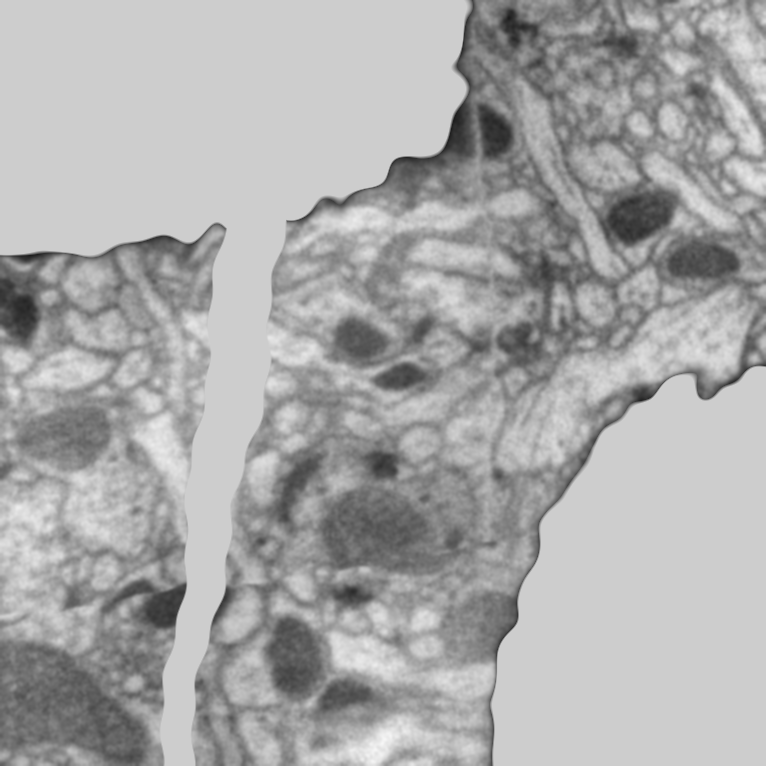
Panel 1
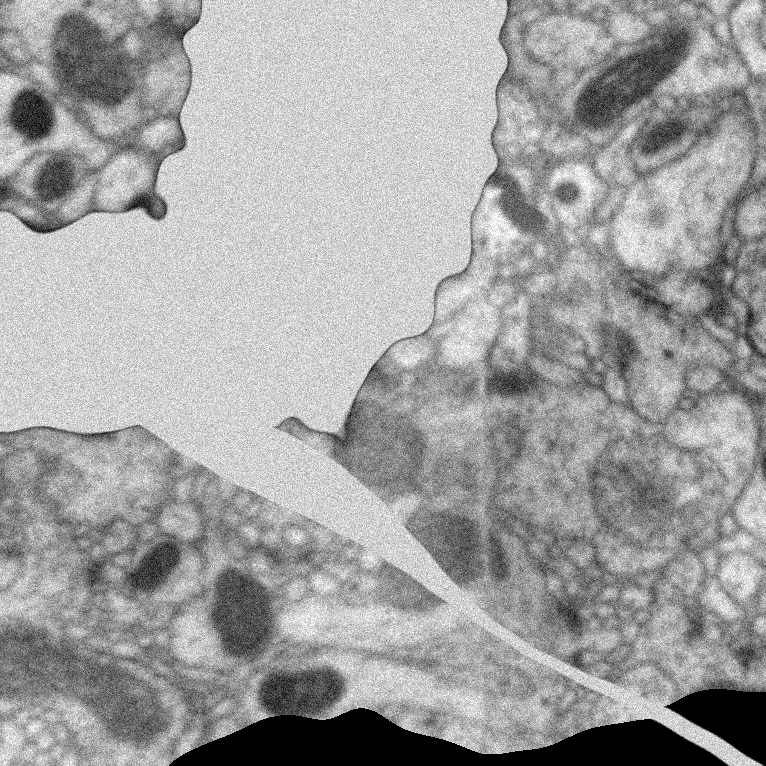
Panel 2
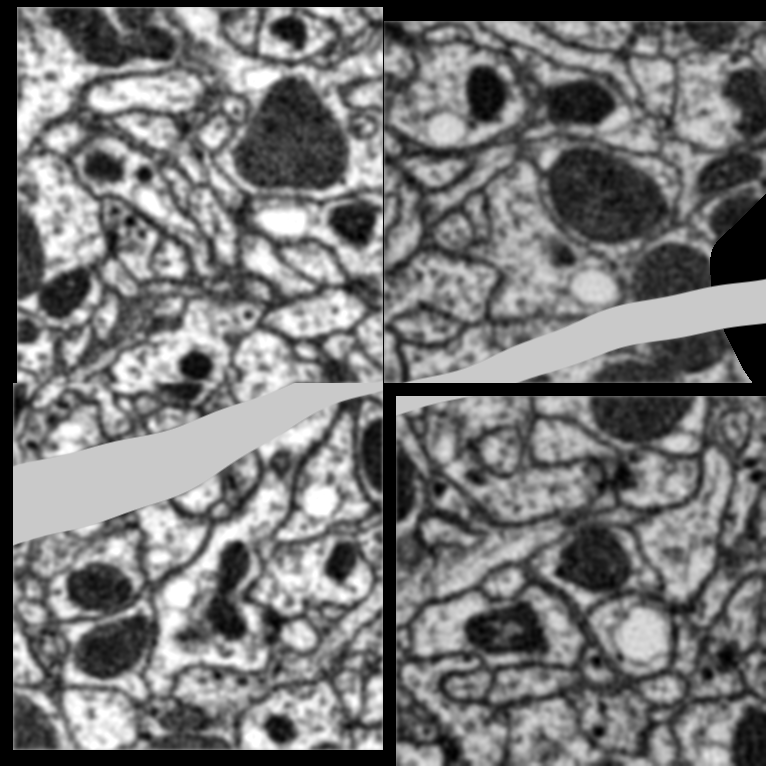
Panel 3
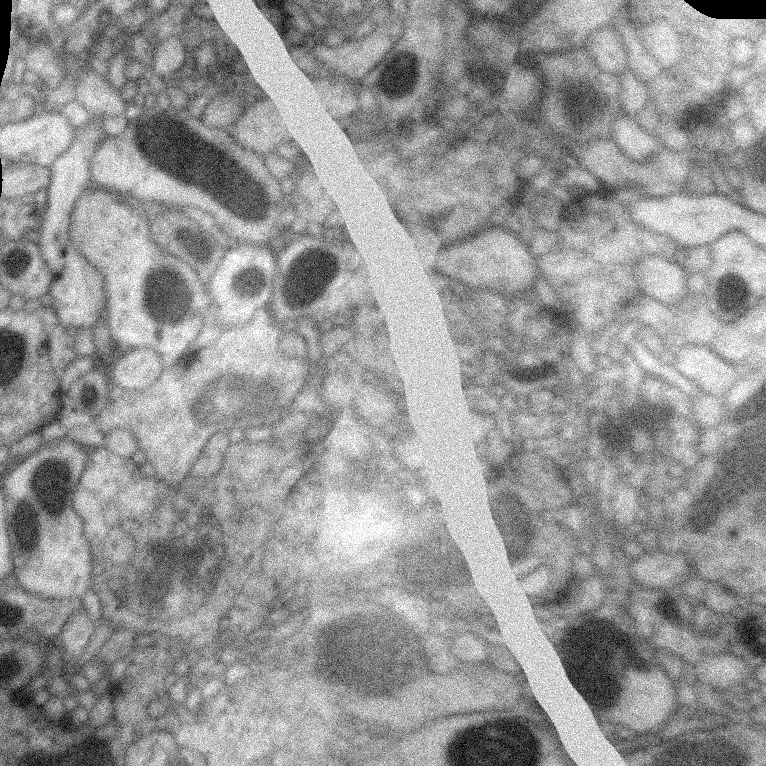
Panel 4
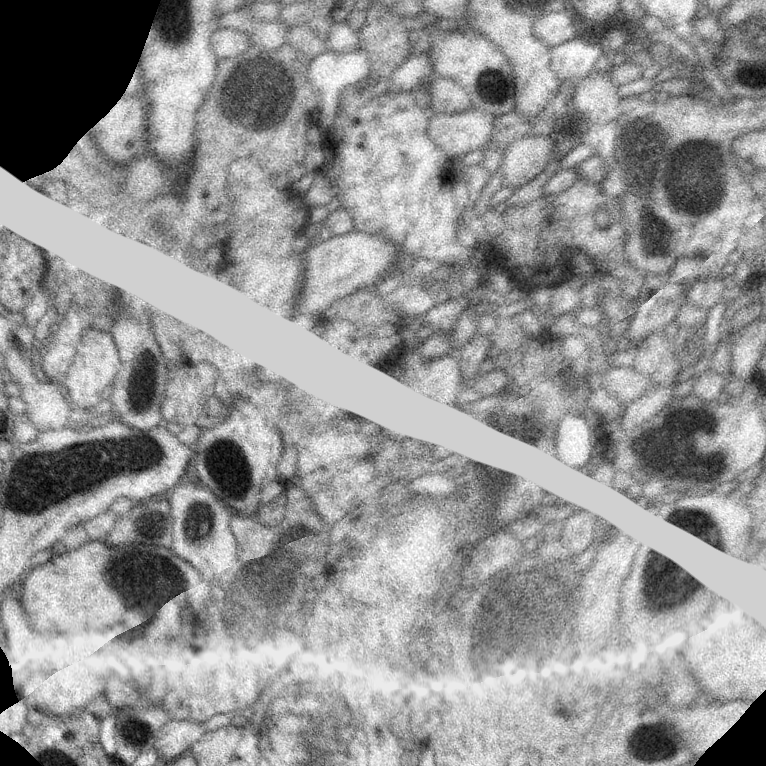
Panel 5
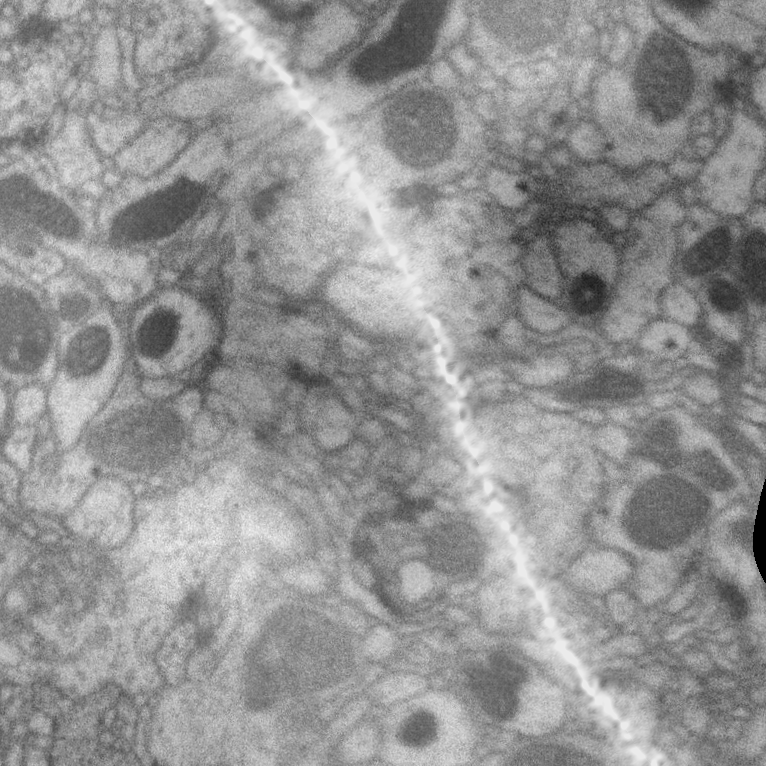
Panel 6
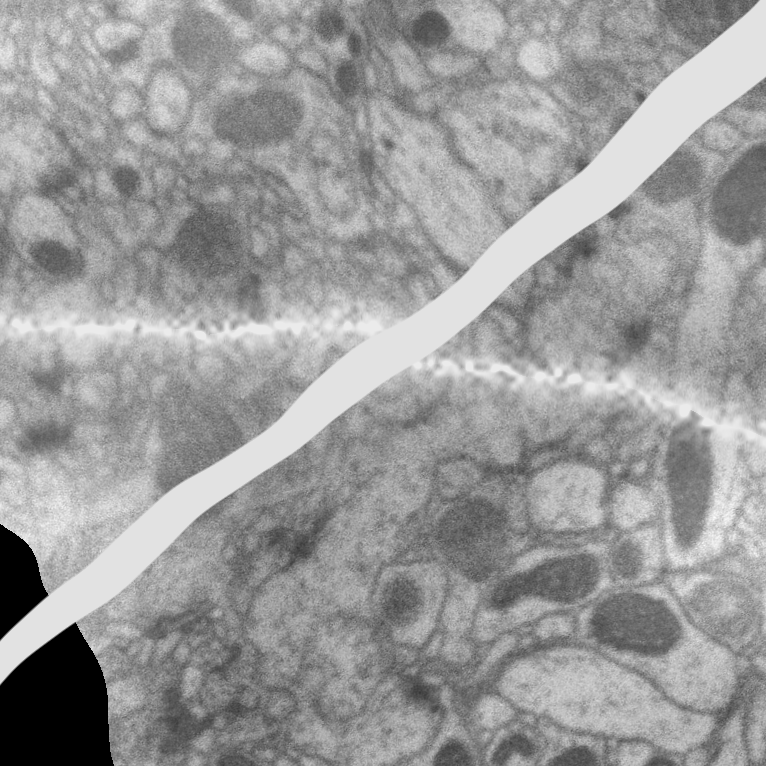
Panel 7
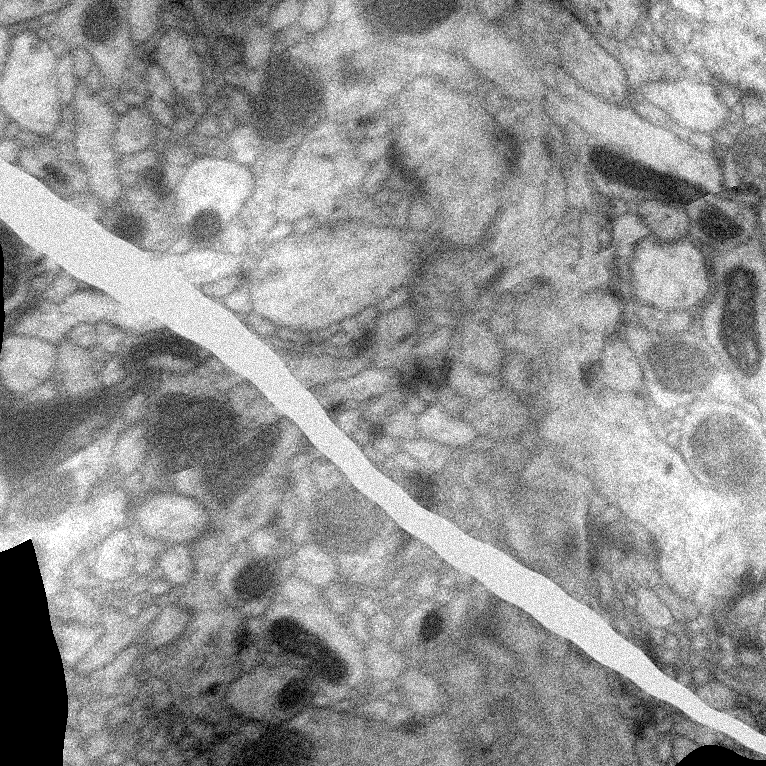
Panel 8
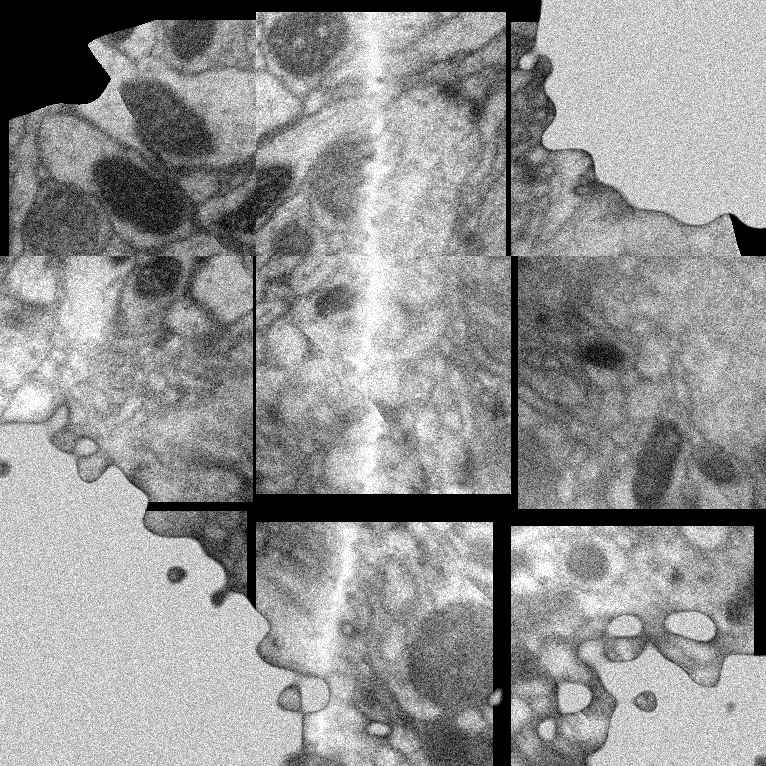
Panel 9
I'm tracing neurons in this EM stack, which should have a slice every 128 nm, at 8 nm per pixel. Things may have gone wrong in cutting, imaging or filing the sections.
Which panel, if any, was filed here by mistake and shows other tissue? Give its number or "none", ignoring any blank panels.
3

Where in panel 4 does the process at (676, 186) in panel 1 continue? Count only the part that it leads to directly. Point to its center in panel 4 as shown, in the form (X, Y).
(222, 111)

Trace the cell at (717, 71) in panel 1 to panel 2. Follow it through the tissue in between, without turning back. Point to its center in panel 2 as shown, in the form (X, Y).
(746, 19)

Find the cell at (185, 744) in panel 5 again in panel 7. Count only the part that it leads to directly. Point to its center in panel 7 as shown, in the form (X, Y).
(490, 712)

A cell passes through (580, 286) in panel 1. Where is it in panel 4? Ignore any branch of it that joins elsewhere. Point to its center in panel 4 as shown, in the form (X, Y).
(241, 283)

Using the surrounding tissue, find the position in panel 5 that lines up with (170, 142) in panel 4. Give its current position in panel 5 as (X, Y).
(48, 476)

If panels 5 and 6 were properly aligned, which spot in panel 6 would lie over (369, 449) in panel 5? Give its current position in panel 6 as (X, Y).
(276, 419)

